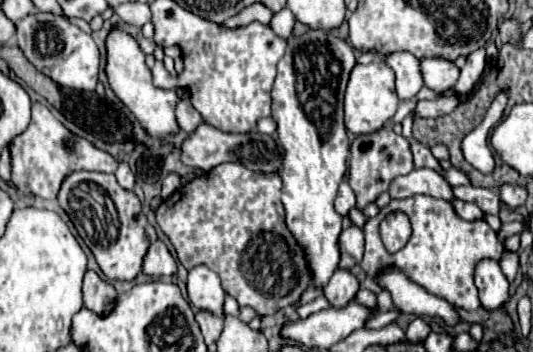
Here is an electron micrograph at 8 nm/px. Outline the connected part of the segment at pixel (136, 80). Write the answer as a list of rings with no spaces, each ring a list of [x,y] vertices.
[[[114,29],[108,35],[106,41],[106,49],[108,49],[108,65],[106,65],[106,73],[108,73],[108,81],[112,91],[116,93],[116,97],[132,111],[132,115],[140,121],[142,129],[154,137],[154,139],[164,139],[164,137],[172,137],[180,131],[174,109],[176,103],[180,101],[180,97],[176,95],[176,91],[164,91],[152,85],[152,75],[150,69],[144,63],[144,53],[140,51],[138,43],[134,37],[130,37],[128,33]]]

